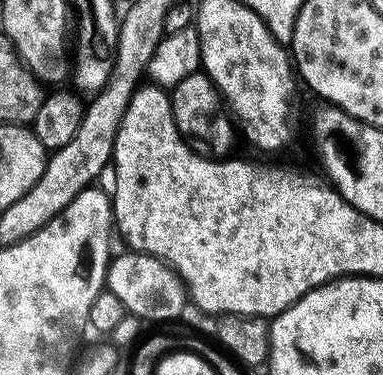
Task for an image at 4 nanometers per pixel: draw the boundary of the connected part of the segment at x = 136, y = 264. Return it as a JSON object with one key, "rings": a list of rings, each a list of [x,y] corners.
{"rings":[[[123,251],[119,258],[112,260],[107,267],[106,288],[113,291],[113,295],[117,295],[117,299],[121,299],[121,303],[125,303],[128,314],[132,317],[147,321],[163,321],[162,323],[174,322],[176,319],[182,318],[183,308],[189,305],[189,294],[183,284],[179,274],[159,257],[151,257],[148,253],[137,253],[134,251]]]}

